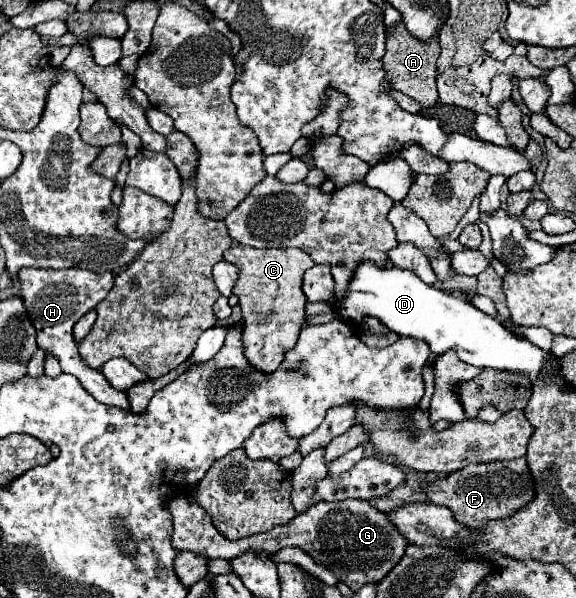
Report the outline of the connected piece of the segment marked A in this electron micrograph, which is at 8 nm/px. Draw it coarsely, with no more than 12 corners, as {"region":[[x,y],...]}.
{"region":[[387,29],[383,67],[395,91],[437,103],[437,37]]}

